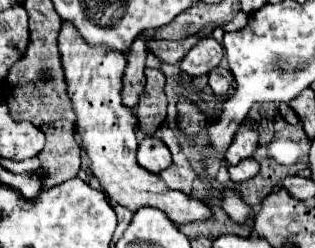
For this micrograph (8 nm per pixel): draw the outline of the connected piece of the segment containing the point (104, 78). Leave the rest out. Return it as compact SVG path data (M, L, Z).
M63 23L59 33L59 53L67 95L75 113L75 135L89 159L89 171L99 179L107 197L133 213L141 207L161 209L175 225L209 219L211 209L203 201L169 189L159 175L147 173L147 169L137 163L137 117L131 107L123 105L121 99L123 71L127 65L125 55L111 49L91 49L79 33L75 33L75 27L67 23Z

